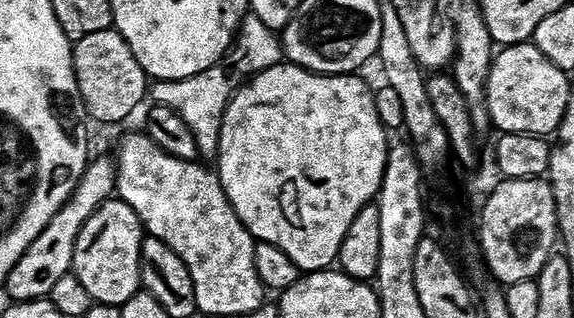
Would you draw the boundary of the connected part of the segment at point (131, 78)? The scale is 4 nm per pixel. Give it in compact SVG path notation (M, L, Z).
M114 27L87 34L73 44L73 69L85 115L90 121L117 124L127 119L140 106L141 99L147 96L147 77L143 66L139 66L135 54L131 54L131 46L127 46Z

